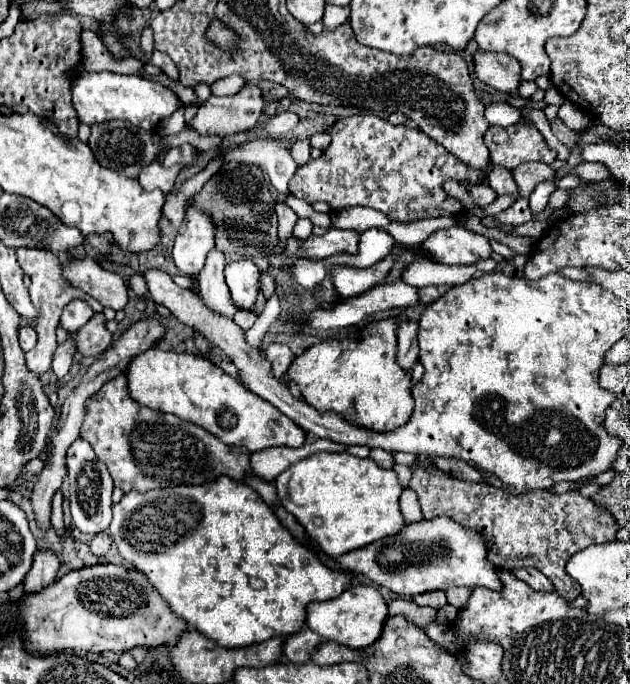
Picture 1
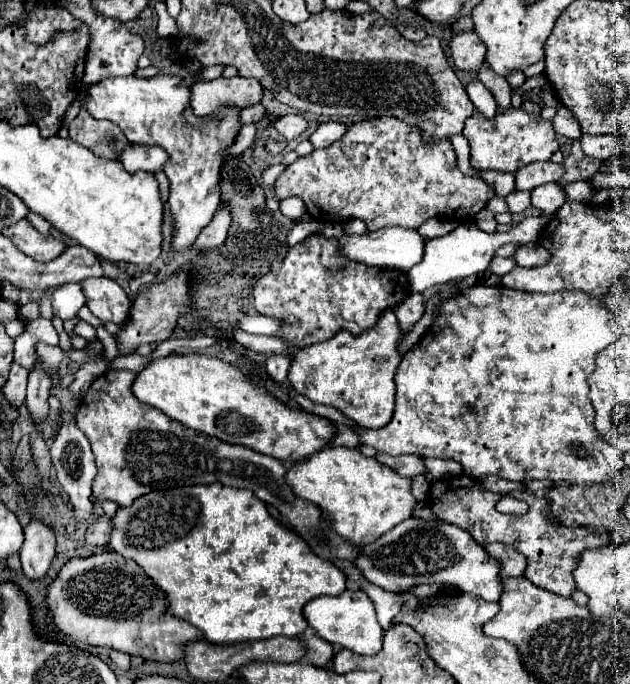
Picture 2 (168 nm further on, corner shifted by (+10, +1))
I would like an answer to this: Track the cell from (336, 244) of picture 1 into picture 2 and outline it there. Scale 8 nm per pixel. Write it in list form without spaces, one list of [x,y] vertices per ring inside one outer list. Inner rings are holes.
[[[326,222],[322,236],[326,236],[328,240],[336,238],[340,242],[340,254],[352,262],[366,264],[366,266],[378,266],[378,268],[394,268],[402,272],[408,272],[414,264],[420,262],[424,254],[424,242],[426,242],[416,230],[398,228],[398,226],[382,228],[382,230],[368,232],[368,234],[348,234],[340,222]]]

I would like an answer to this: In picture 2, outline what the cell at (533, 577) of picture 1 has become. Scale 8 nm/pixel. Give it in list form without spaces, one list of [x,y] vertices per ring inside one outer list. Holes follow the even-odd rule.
[[[486,546],[484,548],[492,558],[500,562],[500,578],[510,578],[510,576],[524,576],[526,572],[526,558],[516,552],[512,546]]]

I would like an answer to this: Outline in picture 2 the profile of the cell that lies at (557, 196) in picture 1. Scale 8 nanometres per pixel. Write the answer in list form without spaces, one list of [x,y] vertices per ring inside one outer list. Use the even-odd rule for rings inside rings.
[[[570,182],[564,184],[564,194],[568,196],[566,200],[576,200],[576,202],[586,202],[588,194],[594,192],[588,182]]]

